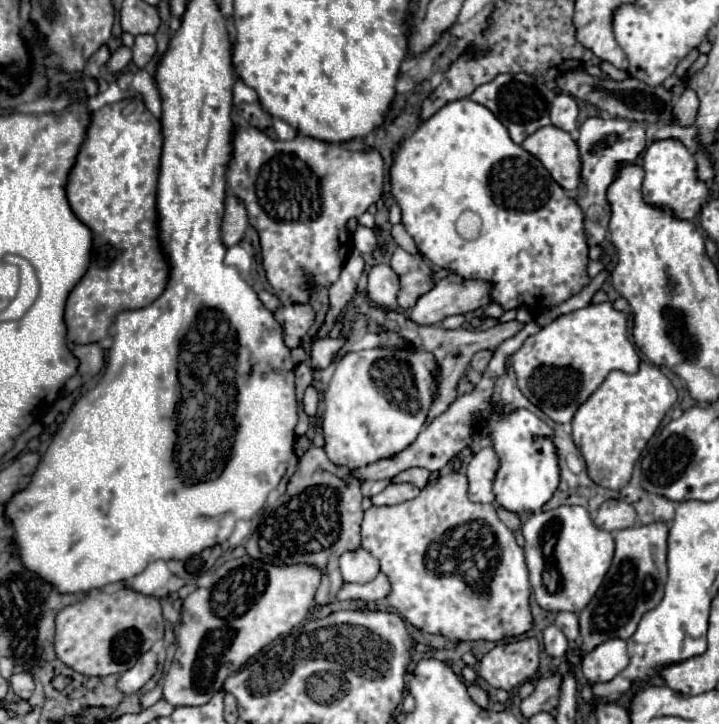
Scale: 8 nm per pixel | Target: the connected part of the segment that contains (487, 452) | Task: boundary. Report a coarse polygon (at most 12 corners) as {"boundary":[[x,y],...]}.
{"boundary":[[493,449],[473,455],[469,499],[493,503],[499,457]]}

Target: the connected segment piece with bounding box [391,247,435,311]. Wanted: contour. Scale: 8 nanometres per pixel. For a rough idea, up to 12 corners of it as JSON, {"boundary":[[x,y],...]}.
{"boundary":[[401,247],[391,269],[401,279],[397,303],[405,311],[435,285],[431,263]]}

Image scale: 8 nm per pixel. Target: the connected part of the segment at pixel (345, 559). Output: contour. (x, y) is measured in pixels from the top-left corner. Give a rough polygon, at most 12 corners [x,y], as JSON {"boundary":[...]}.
{"boundary":[[365,549],[343,553],[347,583],[369,583],[379,561]]}

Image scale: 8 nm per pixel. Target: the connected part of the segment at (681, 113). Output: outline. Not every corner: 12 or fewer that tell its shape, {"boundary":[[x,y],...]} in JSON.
{"boundary":[[683,89],[673,105],[677,125],[691,125],[699,99],[693,89]]}

